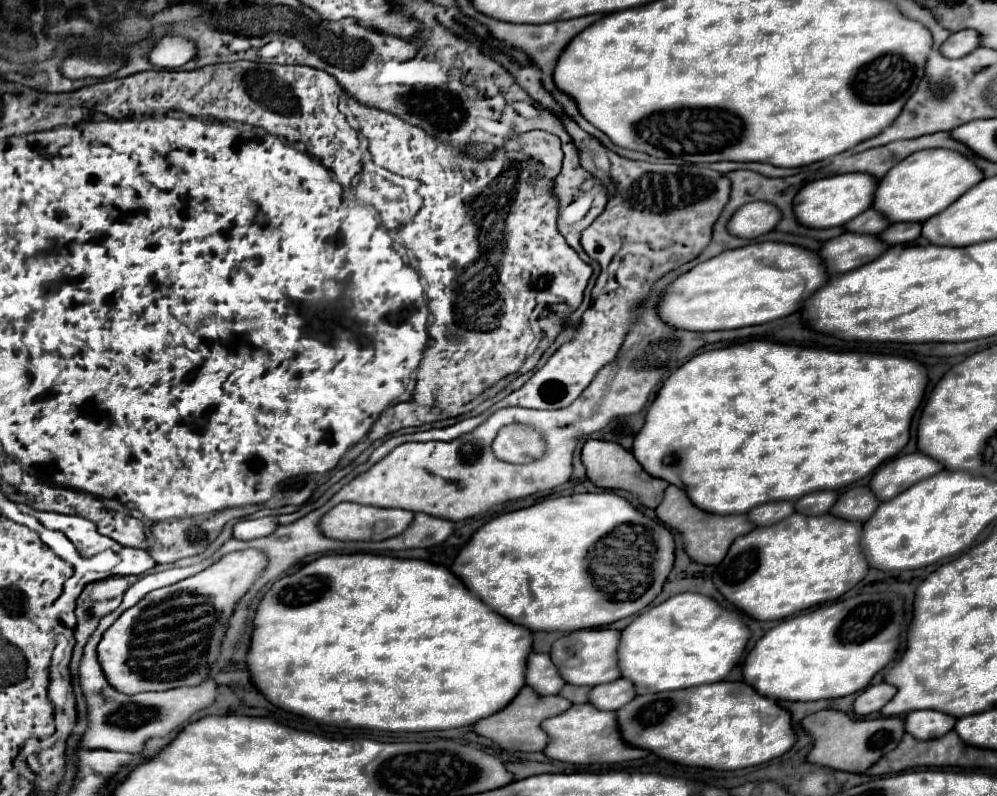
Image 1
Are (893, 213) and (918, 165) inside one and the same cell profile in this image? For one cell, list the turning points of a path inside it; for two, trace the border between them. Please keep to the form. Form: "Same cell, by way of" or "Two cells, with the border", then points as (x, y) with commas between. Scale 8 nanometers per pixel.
Same cell, by way of (895, 207), (905, 200)

